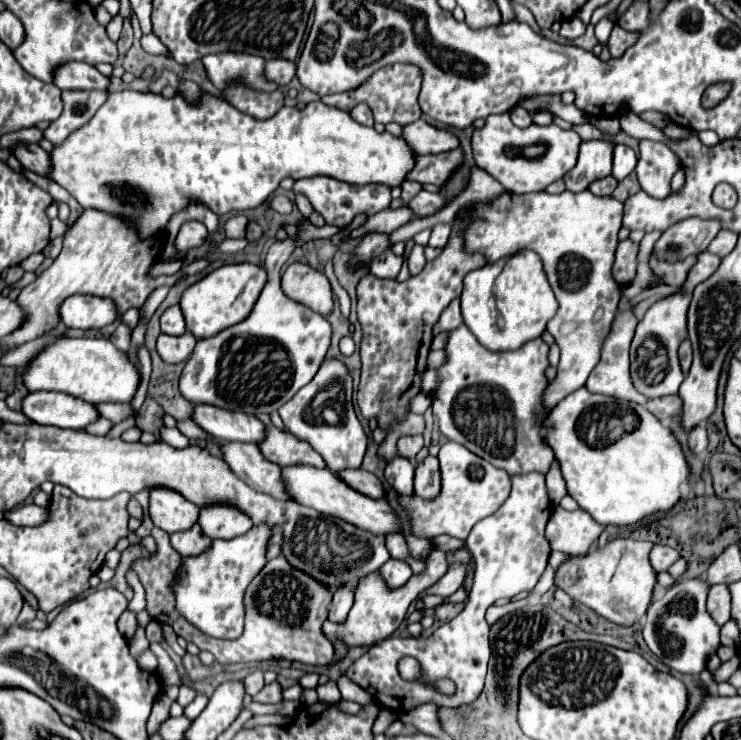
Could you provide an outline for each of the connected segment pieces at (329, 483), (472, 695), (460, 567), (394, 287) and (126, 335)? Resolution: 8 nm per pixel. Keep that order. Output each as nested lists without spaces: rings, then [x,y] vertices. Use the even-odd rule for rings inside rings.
[[[312,466],[282,468],[282,482],[284,482],[288,496],[294,502],[314,508],[320,514],[348,520],[350,524],[354,524],[358,528],[364,528],[364,530],[370,530],[370,532],[382,534],[382,536],[386,536],[390,532],[398,532],[402,528],[400,516],[390,508],[388,502],[374,500],[374,498],[368,498],[368,496],[352,490],[348,484],[344,484],[340,478],[336,478],[328,468],[312,468]]]
[[[530,472],[524,476],[512,476],[512,492],[508,500],[492,516],[480,520],[466,540],[466,546],[472,552],[472,558],[476,560],[474,586],[470,590],[466,608],[428,638],[392,636],[372,646],[344,674],[362,690],[366,690],[378,702],[378,706],[398,714],[408,712],[426,702],[432,702],[438,708],[460,708],[472,704],[484,688],[486,668],[492,654],[492,650],[488,650],[490,626],[486,624],[484,614],[488,606],[494,604],[494,600],[514,598],[520,592],[530,592],[540,580],[550,556],[550,546],[544,538],[544,528],[550,518],[550,512],[552,502],[548,500],[542,474]],[[404,656],[414,656],[422,664],[422,670],[428,680],[452,678],[456,682],[456,694],[450,698],[438,694],[436,690],[432,690],[432,686],[404,682],[398,674],[398,660]]]
[[[454,562],[452,566],[448,566],[448,572],[436,584],[432,584],[424,592],[420,592],[420,598],[428,596],[428,594],[438,594],[442,598],[448,598],[448,596],[452,596],[462,586],[464,576],[466,576],[466,564]]]
[[[454,218],[450,238],[440,256],[426,262],[418,276],[398,284],[396,280],[382,280],[366,274],[358,284],[358,320],[362,326],[362,378],[358,406],[362,416],[378,416],[378,424],[388,430],[386,440],[378,450],[386,460],[396,456],[396,440],[400,436],[424,432],[424,418],[410,412],[408,400],[420,392],[420,380],[426,370],[426,358],[432,344],[432,326],[438,322],[442,310],[460,296],[464,276],[486,264],[482,254],[470,254],[464,250],[466,228],[468,218]],[[396,394],[400,394],[400,398],[394,400]],[[396,416],[404,416],[404,420],[396,422]]]
[[[121,323],[112,334],[110,340],[121,351],[127,353],[130,349],[132,330],[124,323]]]

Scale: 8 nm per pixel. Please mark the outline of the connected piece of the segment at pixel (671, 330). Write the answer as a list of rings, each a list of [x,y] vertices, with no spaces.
[[[702,252],[698,256],[696,266],[690,270],[690,274],[686,278],[686,284],[684,284],[686,292],[674,294],[666,300],[656,302],[654,306],[650,306],[646,316],[638,322],[636,336],[634,336],[632,346],[630,346],[630,376],[632,376],[634,388],[640,394],[644,394],[646,398],[660,398],[660,396],[670,396],[670,394],[678,392],[678,388],[684,380],[684,374],[682,374],[680,364],[678,364],[678,346],[686,338],[686,312],[690,306],[692,290],[702,280],[712,276],[712,272],[716,272],[716,268],[720,266],[720,260],[722,258],[716,254]]]

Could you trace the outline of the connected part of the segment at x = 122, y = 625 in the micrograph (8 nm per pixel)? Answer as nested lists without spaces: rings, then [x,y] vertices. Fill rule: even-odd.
[[[125,610],[117,621],[117,627],[124,637],[130,638],[133,631],[136,630],[135,613]]]

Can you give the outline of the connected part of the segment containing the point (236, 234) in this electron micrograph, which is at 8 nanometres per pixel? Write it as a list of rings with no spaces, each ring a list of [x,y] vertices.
[[[236,214],[226,222],[226,234],[228,238],[244,238],[246,236],[246,224],[248,218],[244,214]]]

